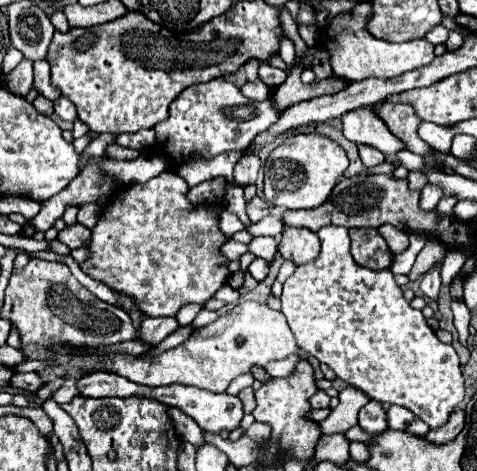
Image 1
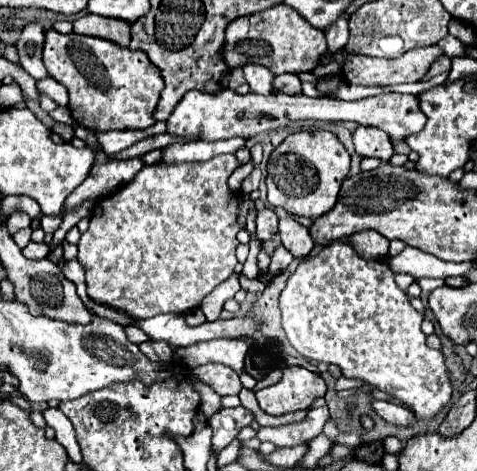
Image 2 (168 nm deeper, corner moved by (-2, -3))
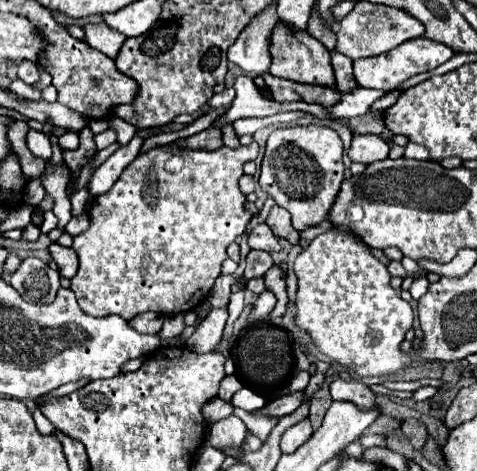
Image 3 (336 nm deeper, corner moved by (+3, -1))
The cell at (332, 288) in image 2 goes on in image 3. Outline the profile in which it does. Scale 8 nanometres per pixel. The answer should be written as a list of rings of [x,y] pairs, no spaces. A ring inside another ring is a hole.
[[[332,225],[330,231],[320,233],[294,263],[298,277],[298,299],[296,299],[296,325],[310,333],[318,349],[334,359],[336,363],[352,369],[358,377],[392,375],[412,363],[412,359],[400,351],[406,331],[412,327],[412,307],[402,301],[400,295],[390,287],[390,273],[380,263],[368,245],[346,225]]]

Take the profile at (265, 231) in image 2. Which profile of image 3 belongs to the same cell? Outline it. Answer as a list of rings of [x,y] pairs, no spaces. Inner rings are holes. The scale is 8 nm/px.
[[[260,223],[252,229],[252,233],[248,235],[248,247],[250,249],[260,249],[260,251],[282,251],[280,241],[274,237],[274,233],[270,231],[270,227],[266,223]]]

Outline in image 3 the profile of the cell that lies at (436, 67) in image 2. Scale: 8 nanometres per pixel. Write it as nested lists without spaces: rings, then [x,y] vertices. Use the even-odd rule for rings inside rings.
[[[398,90],[387,92],[384,97],[381,97],[372,104],[369,111],[372,113],[374,113],[375,111],[385,111],[386,109],[394,105],[394,103],[396,103],[398,97],[400,96],[400,93],[401,92]]]

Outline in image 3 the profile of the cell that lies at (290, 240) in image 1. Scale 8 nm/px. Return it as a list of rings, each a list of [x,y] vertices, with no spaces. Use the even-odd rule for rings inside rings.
[[[274,205],[274,207],[270,209],[270,213],[268,213],[268,217],[266,217],[266,225],[272,229],[272,233],[274,233],[276,237],[286,239],[290,245],[296,245],[296,243],[298,243],[298,233],[296,233],[296,229],[294,229],[292,223],[290,223],[290,215],[288,215],[282,207]]]

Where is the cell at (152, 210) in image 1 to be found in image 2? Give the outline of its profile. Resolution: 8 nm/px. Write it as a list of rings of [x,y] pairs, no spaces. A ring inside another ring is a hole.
[[[219,155],[205,163],[181,163],[181,167],[161,167],[161,163],[145,165],[133,183],[99,199],[93,207],[91,225],[77,243],[77,261],[85,271],[87,295],[139,319],[161,313],[187,313],[199,307],[205,295],[233,275],[237,265],[235,247],[239,241],[235,235],[239,225],[235,217],[241,199],[227,187],[227,179],[237,167],[235,155]]]

